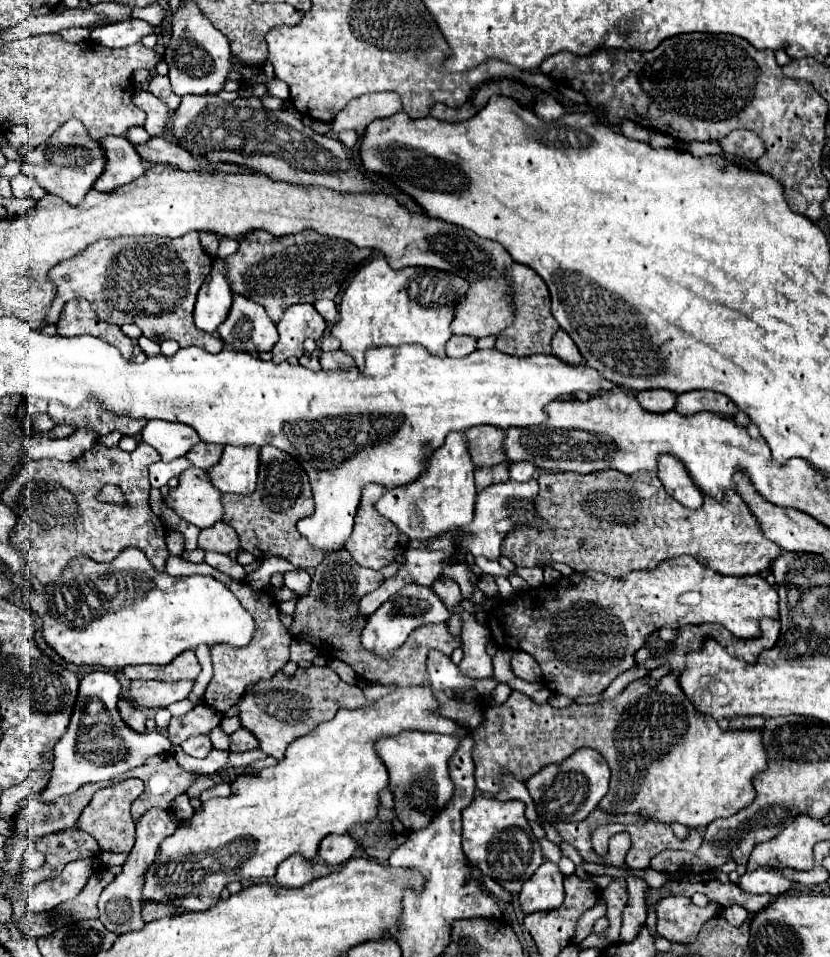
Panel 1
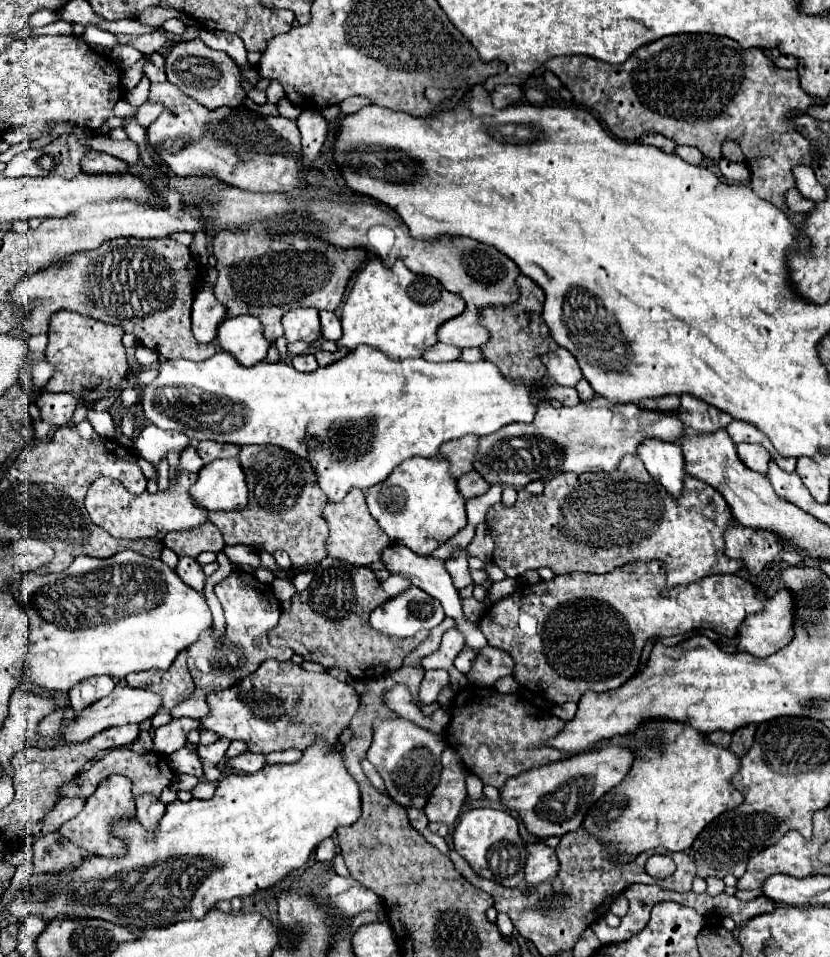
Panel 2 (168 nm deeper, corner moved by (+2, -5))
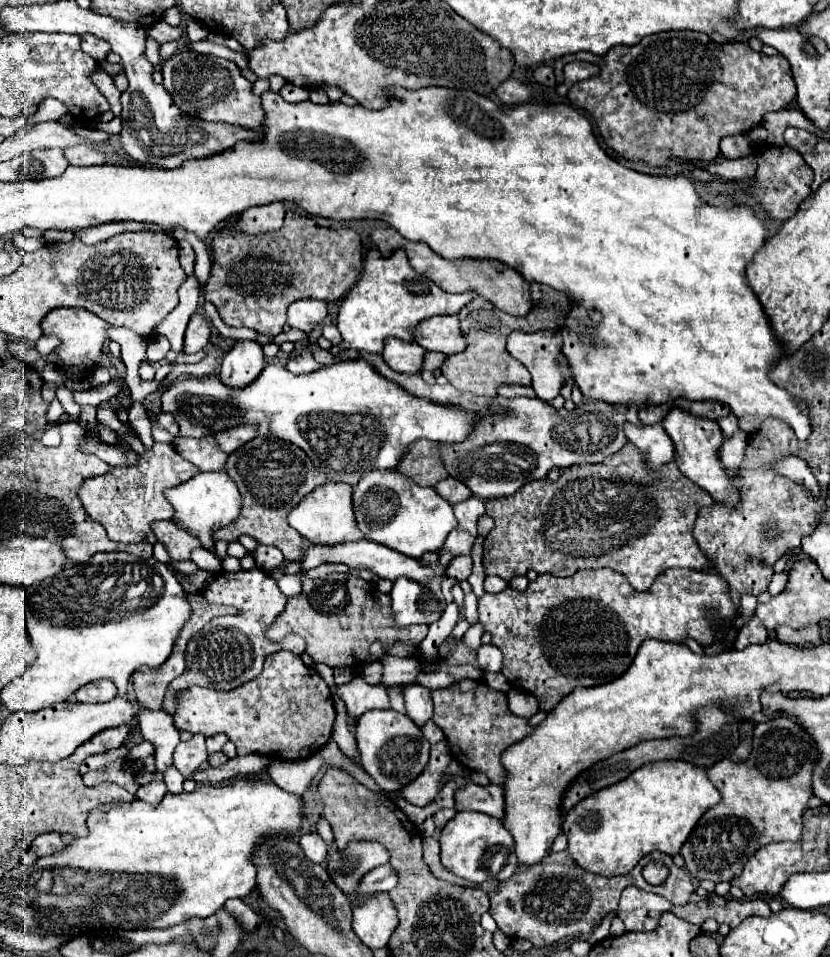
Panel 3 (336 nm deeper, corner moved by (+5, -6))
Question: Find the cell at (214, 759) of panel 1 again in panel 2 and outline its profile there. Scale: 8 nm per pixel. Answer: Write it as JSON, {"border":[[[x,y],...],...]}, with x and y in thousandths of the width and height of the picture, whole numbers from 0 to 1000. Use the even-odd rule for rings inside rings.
{"border":[[[264,771],[259,777],[252,780],[237,780],[237,788],[245,796],[252,796],[257,800],[264,800],[266,796],[271,796],[271,786],[276,782],[276,773],[273,771]]]}

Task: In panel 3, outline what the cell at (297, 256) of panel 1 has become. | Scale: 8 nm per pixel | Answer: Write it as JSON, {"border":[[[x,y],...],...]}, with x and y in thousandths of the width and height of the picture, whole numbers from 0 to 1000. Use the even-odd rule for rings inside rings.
{"border":[[[345,223],[342,237],[320,246],[294,246],[294,243],[275,243],[263,241],[255,252],[255,283],[253,292],[246,298],[246,312],[255,317],[267,335],[275,342],[301,342],[311,348],[320,348],[333,352],[340,348],[345,335],[345,323],[352,315],[378,310],[388,315],[407,315],[431,292],[436,281],[436,264],[434,264],[434,248],[427,239],[393,239],[381,235],[378,227]]]}

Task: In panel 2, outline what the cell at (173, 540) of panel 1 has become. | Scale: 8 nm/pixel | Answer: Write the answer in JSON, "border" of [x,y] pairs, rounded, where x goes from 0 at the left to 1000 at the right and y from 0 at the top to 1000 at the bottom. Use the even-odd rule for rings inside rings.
{"border":[[[247,545],[245,550],[235,554],[223,556],[204,556],[196,562],[196,568],[208,575],[213,581],[230,581],[237,583],[242,577],[266,577],[271,573],[269,558],[257,550],[254,545]]]}

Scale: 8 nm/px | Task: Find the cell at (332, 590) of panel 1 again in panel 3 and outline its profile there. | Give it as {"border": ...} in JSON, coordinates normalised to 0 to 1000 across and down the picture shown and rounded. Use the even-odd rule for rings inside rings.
{"border":[[[400,599],[393,605],[364,601],[364,620],[347,626],[342,638],[333,645],[320,664],[325,670],[340,670],[347,661],[366,666],[369,682],[376,684],[378,693],[390,693],[400,699],[429,699],[431,695],[451,691],[443,678],[453,668],[460,670],[463,678],[475,670],[504,674],[513,666],[516,655],[480,655],[472,647],[470,624],[458,620],[451,609],[443,609],[427,599]]]}

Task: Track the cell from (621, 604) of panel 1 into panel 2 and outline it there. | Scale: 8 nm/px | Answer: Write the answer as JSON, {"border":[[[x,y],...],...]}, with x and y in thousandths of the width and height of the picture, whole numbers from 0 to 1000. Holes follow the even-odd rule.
{"border":[[[760,587],[760,589],[753,589],[748,594],[741,594],[739,598],[731,598],[731,600],[705,600],[705,598],[688,598],[688,600],[676,600],[676,602],[669,602],[664,608],[647,608],[647,610],[640,610],[640,612],[625,612],[616,623],[601,627],[599,631],[594,631],[584,644],[580,646],[580,660],[584,662],[589,675],[596,675],[601,679],[608,679],[611,683],[618,685],[620,690],[620,711],[633,717],[635,721],[640,721],[642,725],[652,727],[652,729],[659,729],[669,736],[678,736],[678,734],[698,734],[698,729],[705,725],[705,723],[734,723],[739,719],[746,719],[751,717],[765,702],[767,702],[767,696],[770,696],[770,685],[775,681],[775,675],[782,667],[787,665],[823,665],[823,662],[830,662],[840,656],[859,656],[878,667],[888,665],[888,656],[890,652],[902,644],[902,642],[914,642],[922,633],[922,627],[914,625],[914,612],[895,602],[888,602],[888,600],[861,600],[861,602],[849,602],[840,608],[833,608],[833,610],[820,610],[820,612],[811,612],[811,614],[804,614],[801,612],[801,589],[799,587]],[[799,617],[804,617],[806,621],[799,623]]]}

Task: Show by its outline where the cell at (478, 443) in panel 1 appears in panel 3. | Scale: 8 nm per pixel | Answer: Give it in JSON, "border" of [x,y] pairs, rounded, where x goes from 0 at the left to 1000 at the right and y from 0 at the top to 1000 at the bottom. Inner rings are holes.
{"border":[[[513,459],[494,463],[492,473],[484,478],[477,492],[489,494],[489,498],[499,501],[506,509],[523,509],[530,501],[540,498],[528,475],[528,463]]]}

